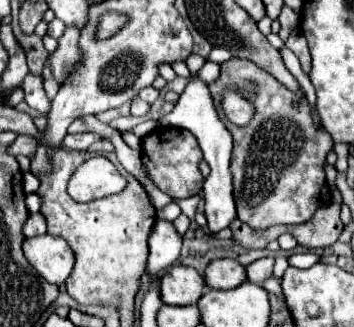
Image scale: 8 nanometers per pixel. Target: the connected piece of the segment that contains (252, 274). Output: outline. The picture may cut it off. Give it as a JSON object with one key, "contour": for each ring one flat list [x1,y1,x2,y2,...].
{"contour":[[273,256,261,258,261,260,253,262,253,264,249,264,247,266,247,280,253,282,253,284,261,284,269,276,273,276,273,264,275,264]]}

